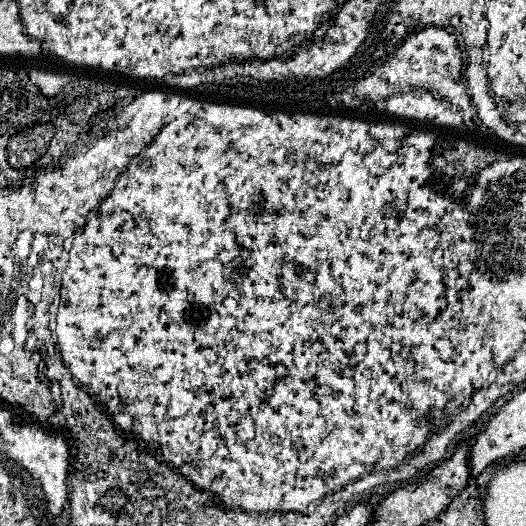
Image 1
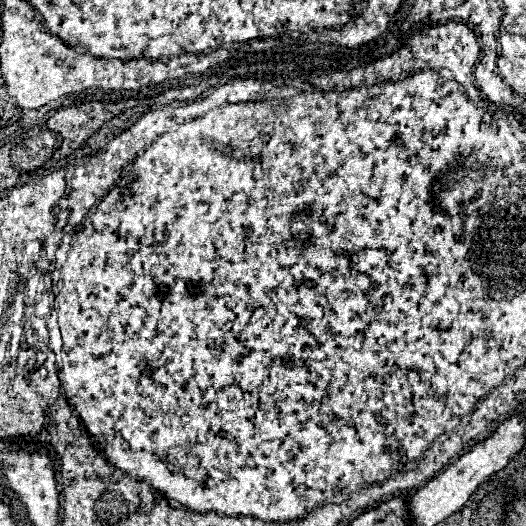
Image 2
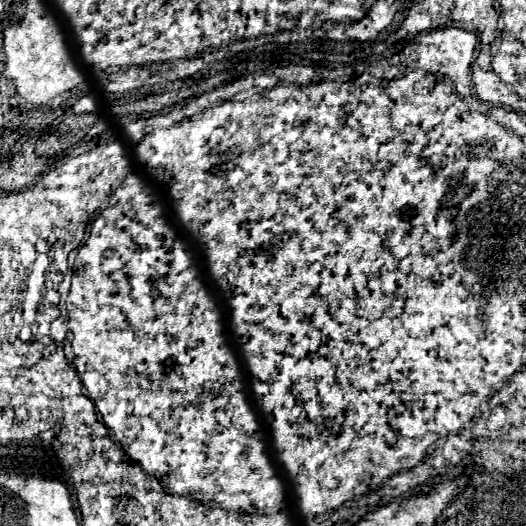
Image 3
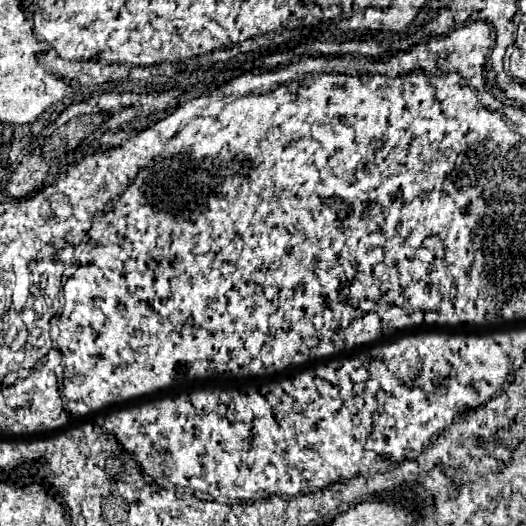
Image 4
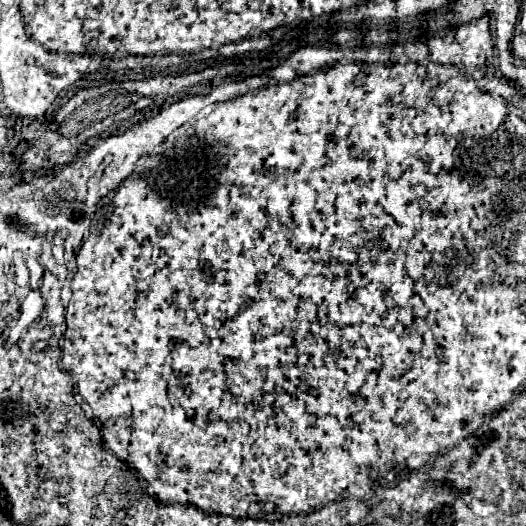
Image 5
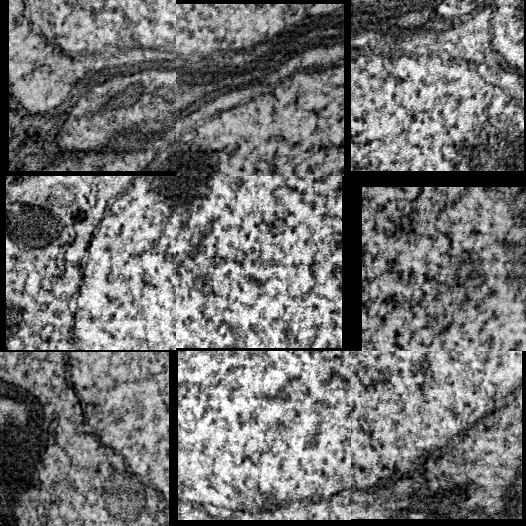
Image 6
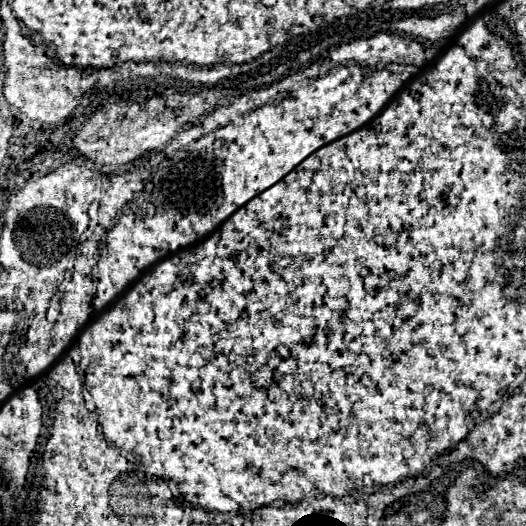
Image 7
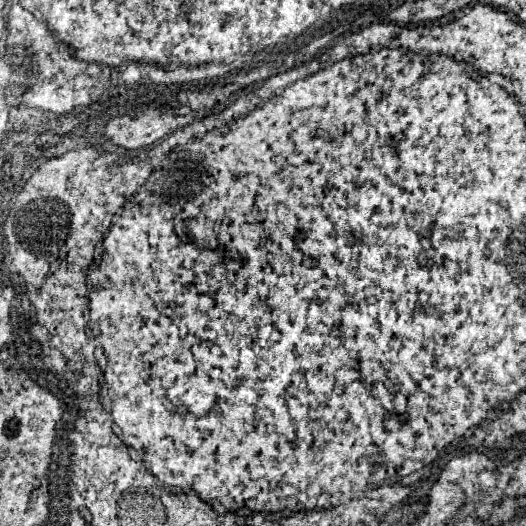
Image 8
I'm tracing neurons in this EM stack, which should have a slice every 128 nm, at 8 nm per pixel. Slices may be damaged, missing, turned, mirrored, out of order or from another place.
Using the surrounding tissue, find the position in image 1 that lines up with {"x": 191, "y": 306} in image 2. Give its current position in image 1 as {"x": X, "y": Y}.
{"x": 194, "y": 296}

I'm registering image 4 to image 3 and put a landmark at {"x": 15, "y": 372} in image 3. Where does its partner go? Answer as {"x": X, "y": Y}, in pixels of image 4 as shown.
{"x": 5, "y": 391}

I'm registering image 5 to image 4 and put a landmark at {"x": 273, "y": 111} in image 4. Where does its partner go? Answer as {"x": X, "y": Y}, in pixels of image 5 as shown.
{"x": 272, "y": 105}

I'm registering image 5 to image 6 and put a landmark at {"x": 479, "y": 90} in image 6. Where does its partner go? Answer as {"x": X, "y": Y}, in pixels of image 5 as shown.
{"x": 482, "y": 95}

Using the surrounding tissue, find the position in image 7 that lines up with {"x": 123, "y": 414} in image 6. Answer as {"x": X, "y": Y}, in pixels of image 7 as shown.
{"x": 122, "y": 404}

